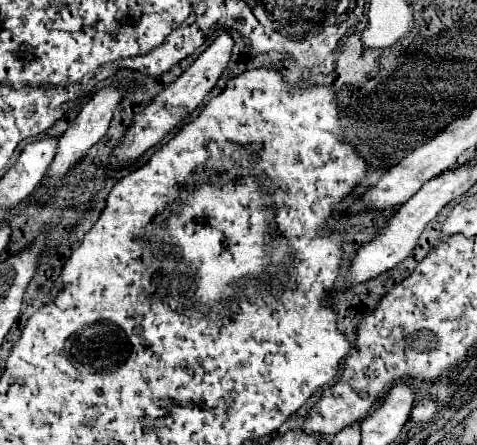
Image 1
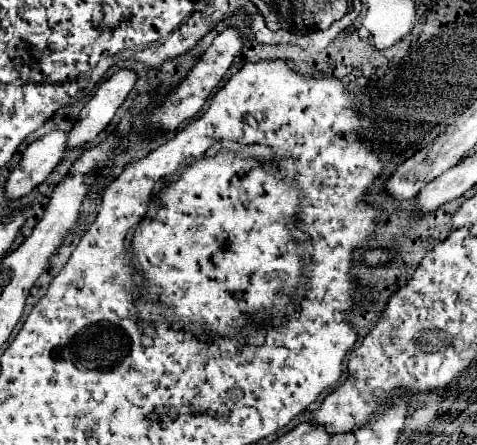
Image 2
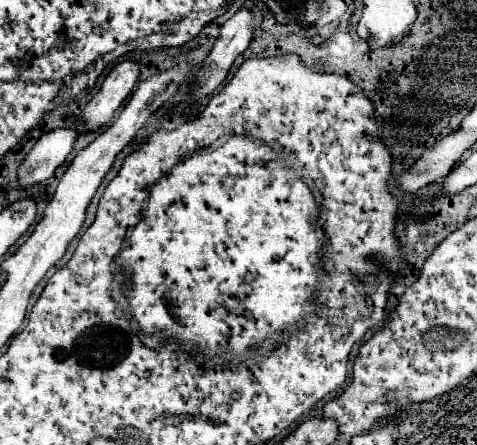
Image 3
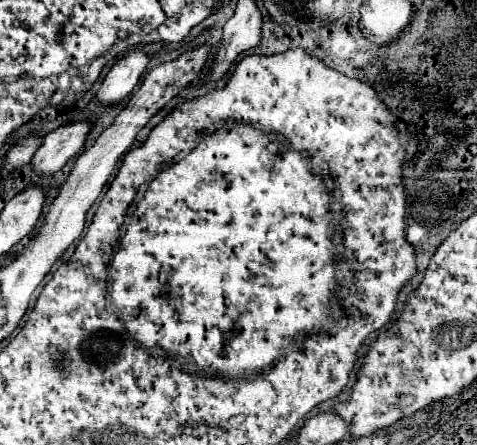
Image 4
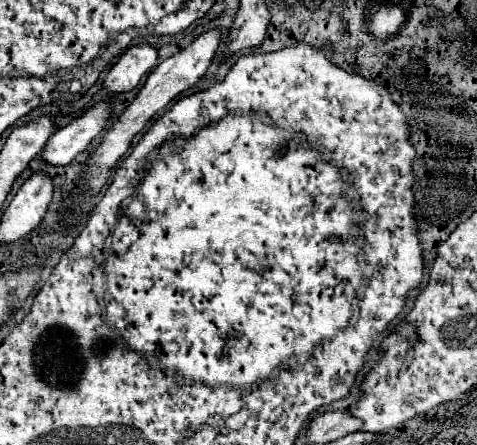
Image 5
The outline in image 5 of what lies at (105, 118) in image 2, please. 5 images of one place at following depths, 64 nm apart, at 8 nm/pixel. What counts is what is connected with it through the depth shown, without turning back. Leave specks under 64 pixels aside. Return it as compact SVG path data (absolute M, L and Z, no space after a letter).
M138 44L128 48L118 62L110 68L104 78L104 86L108 92L128 92L138 86L144 74L148 74L156 66L158 52L150 44Z

